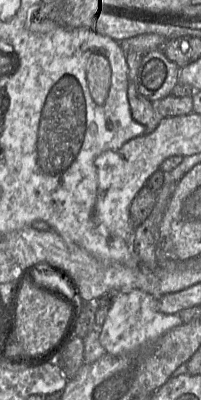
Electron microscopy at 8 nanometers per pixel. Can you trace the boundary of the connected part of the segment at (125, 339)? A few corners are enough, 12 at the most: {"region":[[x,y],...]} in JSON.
{"region":[[138,289],[118,292],[101,326],[111,355],[183,323]]}

